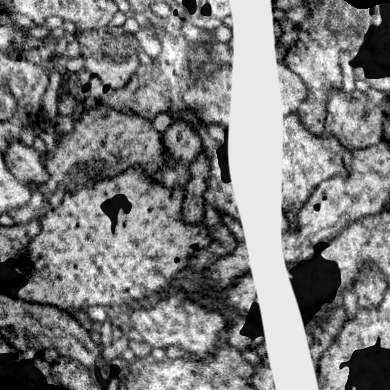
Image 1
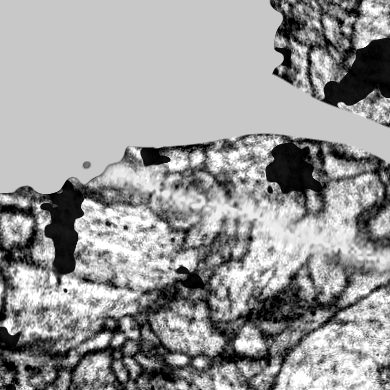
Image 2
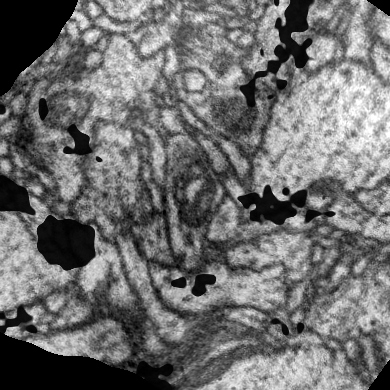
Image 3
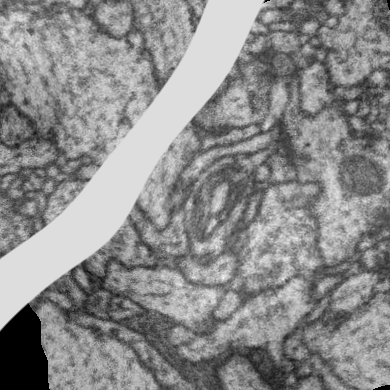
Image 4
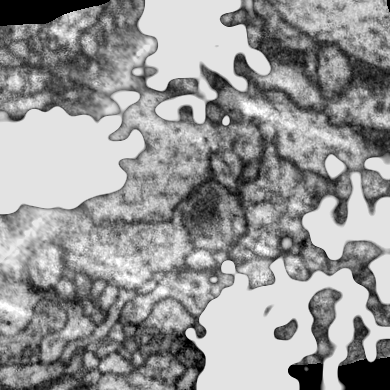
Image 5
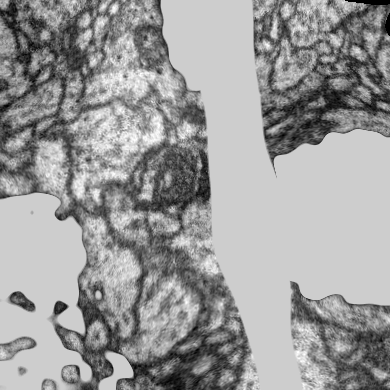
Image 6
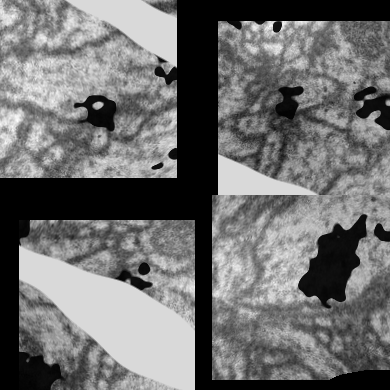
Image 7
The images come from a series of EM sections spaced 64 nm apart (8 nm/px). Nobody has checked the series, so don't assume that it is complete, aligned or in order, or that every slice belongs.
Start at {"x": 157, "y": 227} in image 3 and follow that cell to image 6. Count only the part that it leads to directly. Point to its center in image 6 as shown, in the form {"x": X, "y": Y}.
{"x": 128, "y": 222}

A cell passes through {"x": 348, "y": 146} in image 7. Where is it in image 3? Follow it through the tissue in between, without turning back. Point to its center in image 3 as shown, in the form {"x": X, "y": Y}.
{"x": 113, "y": 186}

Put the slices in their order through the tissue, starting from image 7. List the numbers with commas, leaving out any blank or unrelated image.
7, 1, 5, 2, 6, 4, 3

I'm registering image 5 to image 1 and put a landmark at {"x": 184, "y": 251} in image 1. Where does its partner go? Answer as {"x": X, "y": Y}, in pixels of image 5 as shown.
{"x": 214, "y": 132}

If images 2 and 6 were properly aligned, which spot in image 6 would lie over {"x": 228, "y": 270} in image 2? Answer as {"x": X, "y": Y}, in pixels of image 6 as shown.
{"x": 127, "y": 262}

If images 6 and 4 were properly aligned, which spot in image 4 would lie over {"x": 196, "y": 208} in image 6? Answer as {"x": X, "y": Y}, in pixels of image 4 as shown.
{"x": 187, "y": 183}

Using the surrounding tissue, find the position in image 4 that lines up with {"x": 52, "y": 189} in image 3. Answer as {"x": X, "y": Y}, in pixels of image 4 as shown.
{"x": 353, "y": 255}

